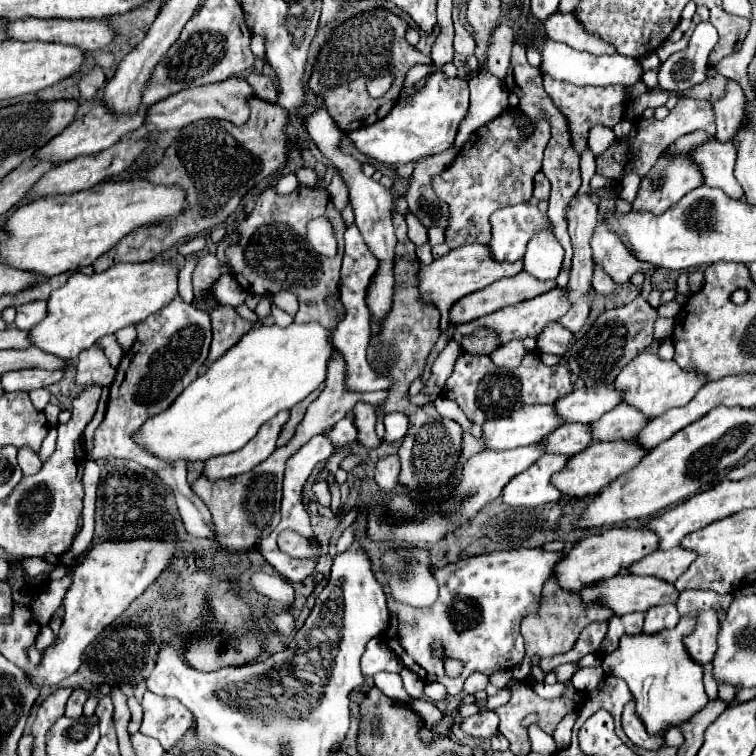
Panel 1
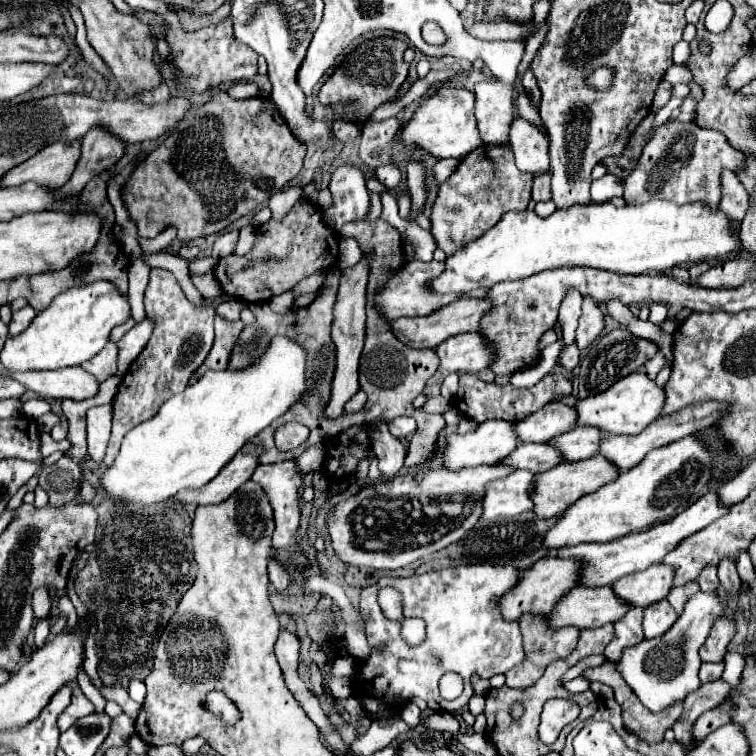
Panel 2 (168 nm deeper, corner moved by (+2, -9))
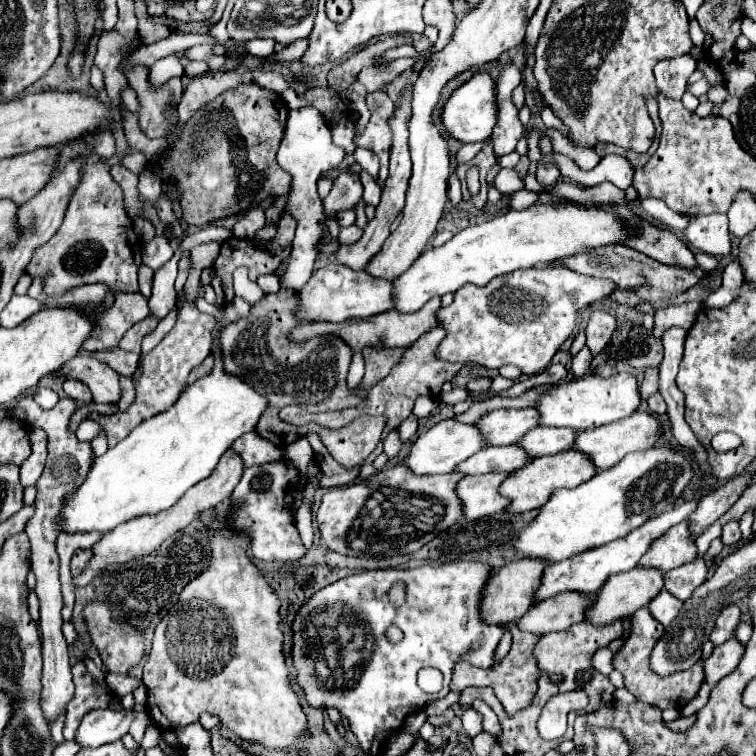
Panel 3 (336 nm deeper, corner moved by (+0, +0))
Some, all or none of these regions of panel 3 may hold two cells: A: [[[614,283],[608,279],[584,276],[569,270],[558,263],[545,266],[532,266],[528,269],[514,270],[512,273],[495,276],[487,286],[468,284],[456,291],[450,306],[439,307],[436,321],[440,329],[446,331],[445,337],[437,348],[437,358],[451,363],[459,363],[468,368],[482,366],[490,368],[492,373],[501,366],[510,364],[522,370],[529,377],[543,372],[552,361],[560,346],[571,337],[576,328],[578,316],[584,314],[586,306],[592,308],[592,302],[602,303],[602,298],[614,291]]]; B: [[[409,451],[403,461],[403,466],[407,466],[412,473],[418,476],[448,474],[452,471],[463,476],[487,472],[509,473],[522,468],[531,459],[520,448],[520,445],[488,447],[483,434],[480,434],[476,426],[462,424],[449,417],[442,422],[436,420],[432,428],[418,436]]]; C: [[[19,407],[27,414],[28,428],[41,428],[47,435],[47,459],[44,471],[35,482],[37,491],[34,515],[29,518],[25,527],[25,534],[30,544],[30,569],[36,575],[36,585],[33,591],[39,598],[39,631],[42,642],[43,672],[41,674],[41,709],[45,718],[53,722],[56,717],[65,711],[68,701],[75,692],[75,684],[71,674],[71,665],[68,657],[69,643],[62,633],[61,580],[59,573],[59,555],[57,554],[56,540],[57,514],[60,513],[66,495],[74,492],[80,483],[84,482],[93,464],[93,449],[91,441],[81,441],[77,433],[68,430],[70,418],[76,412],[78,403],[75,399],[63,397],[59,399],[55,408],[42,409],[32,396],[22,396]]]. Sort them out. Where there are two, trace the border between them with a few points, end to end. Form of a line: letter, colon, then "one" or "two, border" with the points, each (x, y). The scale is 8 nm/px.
A: one
B: two, border (487, 446), (485, 445), (466, 457), (453, 471)
C: one

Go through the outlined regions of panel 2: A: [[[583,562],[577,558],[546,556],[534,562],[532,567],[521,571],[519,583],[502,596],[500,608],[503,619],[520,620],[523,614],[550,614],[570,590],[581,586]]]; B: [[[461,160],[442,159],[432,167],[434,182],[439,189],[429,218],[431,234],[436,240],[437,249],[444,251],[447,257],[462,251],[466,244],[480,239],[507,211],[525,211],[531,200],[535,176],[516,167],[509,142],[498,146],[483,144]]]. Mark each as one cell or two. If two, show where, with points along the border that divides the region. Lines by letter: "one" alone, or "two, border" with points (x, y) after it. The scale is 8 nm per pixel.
A: one
B: two, border (460, 161), (450, 176), (439, 186)

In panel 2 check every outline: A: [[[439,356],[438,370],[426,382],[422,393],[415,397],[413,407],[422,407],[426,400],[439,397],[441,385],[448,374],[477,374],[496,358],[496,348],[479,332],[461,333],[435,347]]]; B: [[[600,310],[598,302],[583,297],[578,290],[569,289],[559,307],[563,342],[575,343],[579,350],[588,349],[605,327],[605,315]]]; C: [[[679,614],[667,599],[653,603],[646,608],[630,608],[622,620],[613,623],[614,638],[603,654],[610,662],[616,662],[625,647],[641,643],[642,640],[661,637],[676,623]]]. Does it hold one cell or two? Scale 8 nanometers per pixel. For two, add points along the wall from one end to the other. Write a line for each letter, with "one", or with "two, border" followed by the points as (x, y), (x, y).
A: one
B: two, border (583, 297), (581, 299), (577, 326), (574, 331), (575, 342)
C: two, border (643, 608), (641, 628), (645, 637)

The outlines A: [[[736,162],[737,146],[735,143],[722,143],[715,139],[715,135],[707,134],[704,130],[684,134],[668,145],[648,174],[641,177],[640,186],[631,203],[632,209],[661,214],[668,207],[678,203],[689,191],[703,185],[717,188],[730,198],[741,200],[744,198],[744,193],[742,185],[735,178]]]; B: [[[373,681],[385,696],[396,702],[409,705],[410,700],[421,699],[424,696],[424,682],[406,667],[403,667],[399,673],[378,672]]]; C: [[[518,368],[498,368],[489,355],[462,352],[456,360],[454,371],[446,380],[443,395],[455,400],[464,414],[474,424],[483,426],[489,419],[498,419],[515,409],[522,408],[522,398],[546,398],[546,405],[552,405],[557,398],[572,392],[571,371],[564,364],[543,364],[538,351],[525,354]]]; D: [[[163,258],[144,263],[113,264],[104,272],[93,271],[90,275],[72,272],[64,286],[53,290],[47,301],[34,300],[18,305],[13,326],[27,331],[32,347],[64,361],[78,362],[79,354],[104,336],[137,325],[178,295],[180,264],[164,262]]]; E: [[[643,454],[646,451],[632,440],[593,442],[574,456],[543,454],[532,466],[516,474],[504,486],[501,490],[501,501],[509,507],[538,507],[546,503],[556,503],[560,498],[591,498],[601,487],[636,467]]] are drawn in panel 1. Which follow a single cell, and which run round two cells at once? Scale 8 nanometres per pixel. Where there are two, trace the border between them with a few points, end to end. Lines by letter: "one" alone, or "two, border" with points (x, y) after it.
A: two, border (714, 139), (700, 143), (690, 155), (702, 171), (704, 184)
B: two, border (399, 672), (403, 688), (412, 699)
C: one
D: two, border (47, 301), (44, 316), (26, 330)
E: two, border (569, 456), (564, 462), (563, 467), (550, 478), (550, 483), (559, 492), (561, 497)

